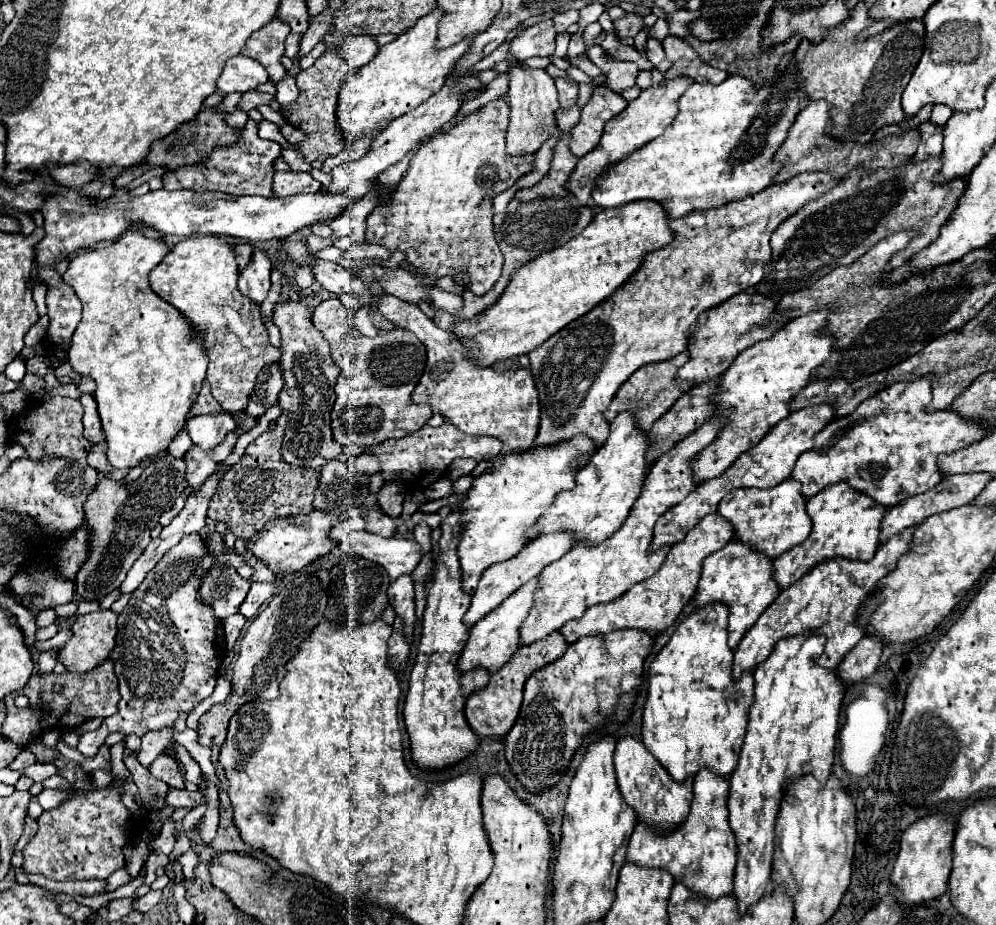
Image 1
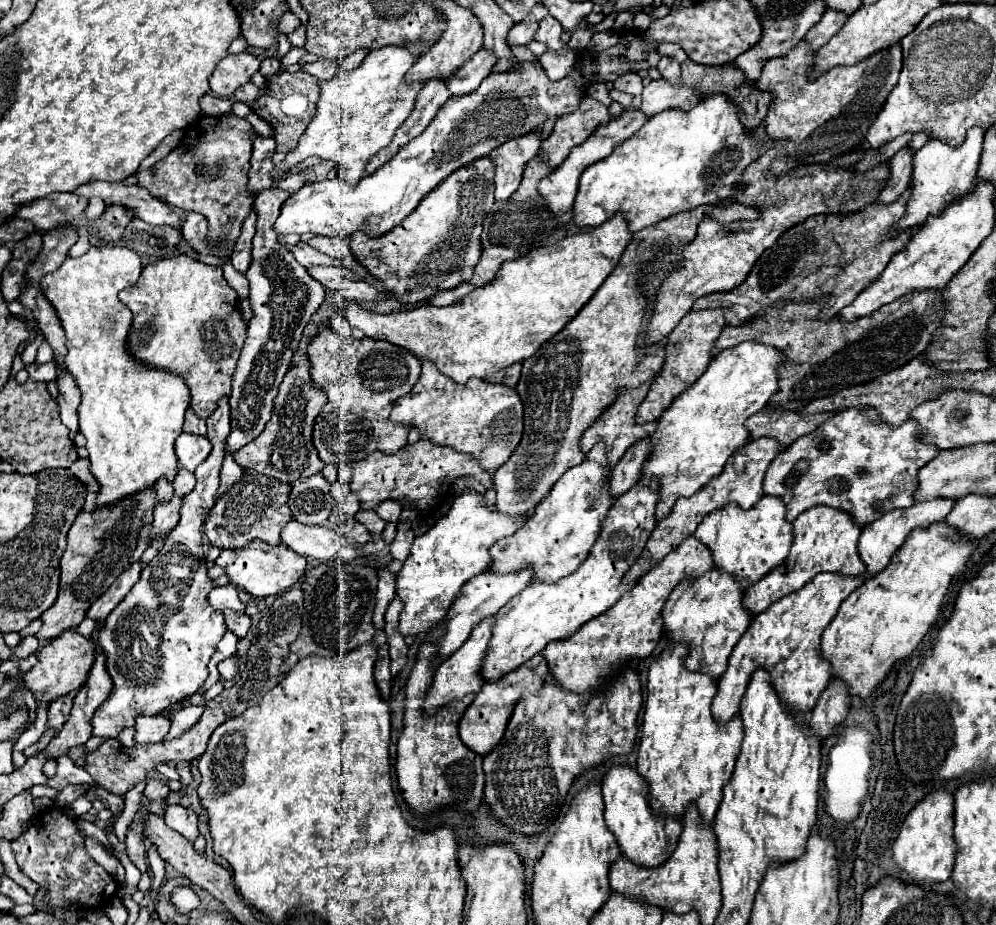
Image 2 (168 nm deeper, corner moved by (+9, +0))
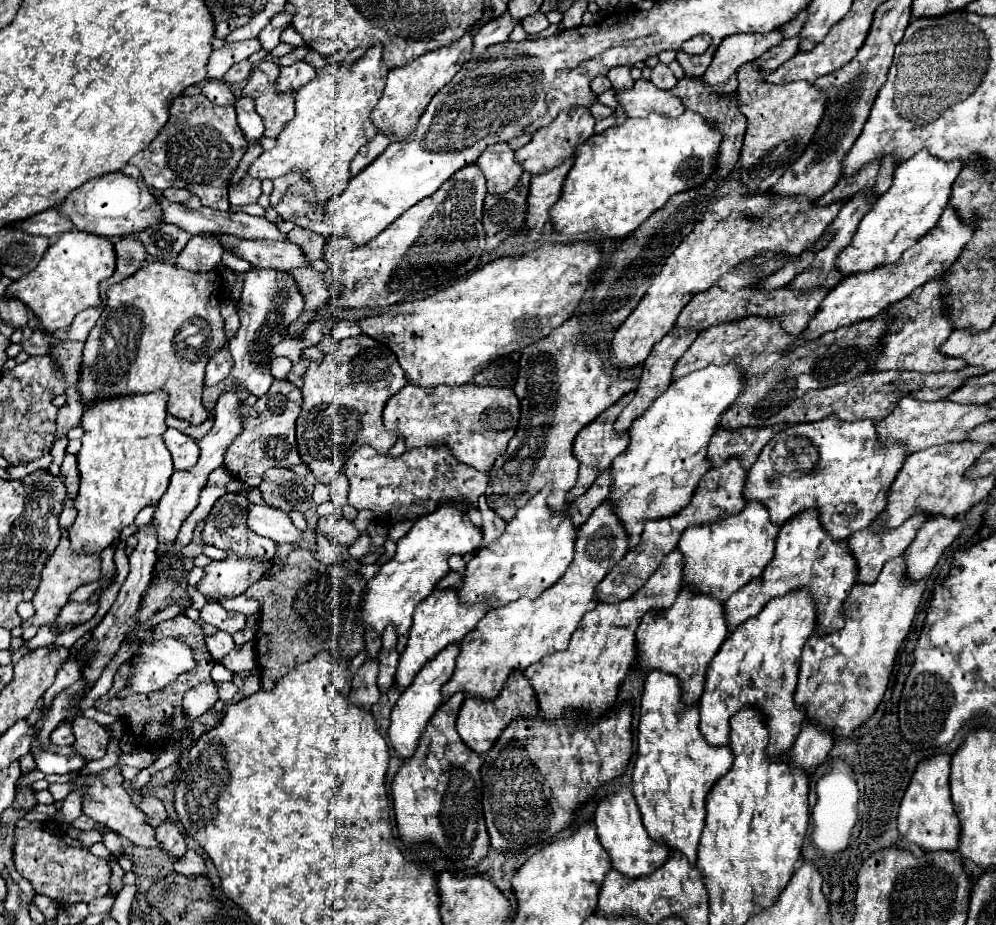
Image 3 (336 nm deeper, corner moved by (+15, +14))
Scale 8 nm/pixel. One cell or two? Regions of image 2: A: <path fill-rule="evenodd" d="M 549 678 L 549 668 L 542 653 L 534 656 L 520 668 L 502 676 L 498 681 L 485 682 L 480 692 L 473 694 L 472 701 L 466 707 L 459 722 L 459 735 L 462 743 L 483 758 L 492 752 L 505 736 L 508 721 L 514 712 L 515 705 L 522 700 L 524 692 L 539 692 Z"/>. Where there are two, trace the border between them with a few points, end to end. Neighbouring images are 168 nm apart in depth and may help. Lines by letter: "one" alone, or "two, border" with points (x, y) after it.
A: one

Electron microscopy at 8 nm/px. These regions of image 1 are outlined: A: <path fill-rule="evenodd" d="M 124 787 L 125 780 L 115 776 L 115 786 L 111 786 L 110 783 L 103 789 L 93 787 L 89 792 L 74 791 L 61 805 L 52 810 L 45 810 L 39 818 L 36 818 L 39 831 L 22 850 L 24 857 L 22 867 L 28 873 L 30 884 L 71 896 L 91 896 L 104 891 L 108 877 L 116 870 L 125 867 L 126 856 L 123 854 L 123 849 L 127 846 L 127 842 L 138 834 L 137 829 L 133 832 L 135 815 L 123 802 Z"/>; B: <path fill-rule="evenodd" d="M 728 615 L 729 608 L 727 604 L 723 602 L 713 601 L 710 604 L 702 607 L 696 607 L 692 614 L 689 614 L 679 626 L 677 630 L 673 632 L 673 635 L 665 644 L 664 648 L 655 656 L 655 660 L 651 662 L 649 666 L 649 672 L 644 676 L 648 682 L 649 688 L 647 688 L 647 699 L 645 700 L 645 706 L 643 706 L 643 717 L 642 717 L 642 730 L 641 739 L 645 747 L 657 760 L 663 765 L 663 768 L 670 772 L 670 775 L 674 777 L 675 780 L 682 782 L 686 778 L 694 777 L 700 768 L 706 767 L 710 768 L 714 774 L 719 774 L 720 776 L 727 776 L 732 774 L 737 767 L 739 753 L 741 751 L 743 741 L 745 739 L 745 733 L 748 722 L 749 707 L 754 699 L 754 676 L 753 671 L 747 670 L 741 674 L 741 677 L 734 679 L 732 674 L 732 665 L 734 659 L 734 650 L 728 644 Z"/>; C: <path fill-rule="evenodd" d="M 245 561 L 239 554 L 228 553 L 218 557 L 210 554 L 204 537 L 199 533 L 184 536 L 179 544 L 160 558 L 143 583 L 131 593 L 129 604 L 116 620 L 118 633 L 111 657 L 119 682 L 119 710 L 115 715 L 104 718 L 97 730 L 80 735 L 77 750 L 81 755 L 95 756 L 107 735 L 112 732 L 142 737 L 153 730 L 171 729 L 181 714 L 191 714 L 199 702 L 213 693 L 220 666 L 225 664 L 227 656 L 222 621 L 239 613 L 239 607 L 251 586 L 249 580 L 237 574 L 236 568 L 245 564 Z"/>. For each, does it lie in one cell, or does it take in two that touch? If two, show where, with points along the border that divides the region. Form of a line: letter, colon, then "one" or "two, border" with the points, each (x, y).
A: two, border (28, 873), (40, 873), (55, 880), (87, 880), (95, 877), (104, 877), (106, 879)
B: one
C: two, border (236, 567), (224, 566), (217, 562), (202, 577), (198, 587), (199, 599), (221, 621)

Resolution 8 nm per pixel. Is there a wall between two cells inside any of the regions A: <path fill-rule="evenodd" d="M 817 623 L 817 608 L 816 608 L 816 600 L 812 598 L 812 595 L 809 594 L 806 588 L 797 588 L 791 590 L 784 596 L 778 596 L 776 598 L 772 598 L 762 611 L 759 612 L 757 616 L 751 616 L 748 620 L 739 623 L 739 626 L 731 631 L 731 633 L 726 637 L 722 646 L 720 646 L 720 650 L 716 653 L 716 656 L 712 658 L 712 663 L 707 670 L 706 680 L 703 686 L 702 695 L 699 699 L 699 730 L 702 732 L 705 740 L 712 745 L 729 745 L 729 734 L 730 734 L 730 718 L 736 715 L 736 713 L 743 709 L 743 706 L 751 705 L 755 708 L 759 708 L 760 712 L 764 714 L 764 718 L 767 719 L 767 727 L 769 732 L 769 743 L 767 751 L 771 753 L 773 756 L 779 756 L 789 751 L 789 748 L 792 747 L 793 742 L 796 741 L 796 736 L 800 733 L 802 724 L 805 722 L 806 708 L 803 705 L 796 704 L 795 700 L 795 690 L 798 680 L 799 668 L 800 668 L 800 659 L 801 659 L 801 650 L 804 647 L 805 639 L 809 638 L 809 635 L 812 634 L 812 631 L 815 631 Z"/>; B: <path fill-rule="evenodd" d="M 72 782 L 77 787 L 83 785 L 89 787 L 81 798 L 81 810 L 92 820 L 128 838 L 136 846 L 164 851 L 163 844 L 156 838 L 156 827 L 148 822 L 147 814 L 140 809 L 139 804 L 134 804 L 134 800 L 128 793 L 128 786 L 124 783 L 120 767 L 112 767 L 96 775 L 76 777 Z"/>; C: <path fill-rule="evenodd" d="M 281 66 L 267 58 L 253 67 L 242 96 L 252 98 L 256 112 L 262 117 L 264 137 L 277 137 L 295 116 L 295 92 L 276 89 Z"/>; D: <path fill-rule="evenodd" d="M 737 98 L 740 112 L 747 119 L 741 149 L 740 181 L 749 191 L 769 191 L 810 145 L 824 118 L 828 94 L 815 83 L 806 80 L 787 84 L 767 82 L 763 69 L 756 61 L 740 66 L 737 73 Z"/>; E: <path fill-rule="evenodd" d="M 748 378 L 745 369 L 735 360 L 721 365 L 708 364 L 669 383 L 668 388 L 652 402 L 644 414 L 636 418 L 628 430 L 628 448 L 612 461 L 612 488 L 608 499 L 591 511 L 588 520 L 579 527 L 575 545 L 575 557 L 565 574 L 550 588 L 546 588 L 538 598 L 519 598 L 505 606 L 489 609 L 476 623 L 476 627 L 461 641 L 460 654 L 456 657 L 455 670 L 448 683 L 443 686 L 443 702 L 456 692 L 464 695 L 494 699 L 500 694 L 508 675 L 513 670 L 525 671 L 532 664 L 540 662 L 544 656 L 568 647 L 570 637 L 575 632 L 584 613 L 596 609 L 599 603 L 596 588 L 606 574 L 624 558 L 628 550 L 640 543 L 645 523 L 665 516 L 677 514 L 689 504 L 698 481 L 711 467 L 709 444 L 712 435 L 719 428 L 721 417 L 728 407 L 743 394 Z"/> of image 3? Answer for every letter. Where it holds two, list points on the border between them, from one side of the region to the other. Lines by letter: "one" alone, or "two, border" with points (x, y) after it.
A: one
B: one
C: one
D: one
E: two, border (607, 499), (613, 504), (615, 514), (625, 527), (629, 539), (629, 548)

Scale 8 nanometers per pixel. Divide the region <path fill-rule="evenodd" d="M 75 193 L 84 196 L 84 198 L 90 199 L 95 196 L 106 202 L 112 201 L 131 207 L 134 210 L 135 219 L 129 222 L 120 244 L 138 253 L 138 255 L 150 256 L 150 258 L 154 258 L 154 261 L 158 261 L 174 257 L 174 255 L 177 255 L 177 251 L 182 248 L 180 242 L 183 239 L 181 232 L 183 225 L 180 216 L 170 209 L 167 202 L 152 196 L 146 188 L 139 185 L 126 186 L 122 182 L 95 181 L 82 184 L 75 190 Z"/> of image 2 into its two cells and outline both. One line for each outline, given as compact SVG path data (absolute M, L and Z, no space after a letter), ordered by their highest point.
M95 181L82 184L75 190L76 195L84 198L98 197L109 202L117 202L134 210L135 217L152 224L152 226L171 226L182 229L180 216L170 209L164 200L152 196L151 192L142 186L126 186L122 182Z
M138 217L129 222L121 245L138 255L150 256L154 261L169 259L177 255L181 247L181 229L171 226L152 226Z

